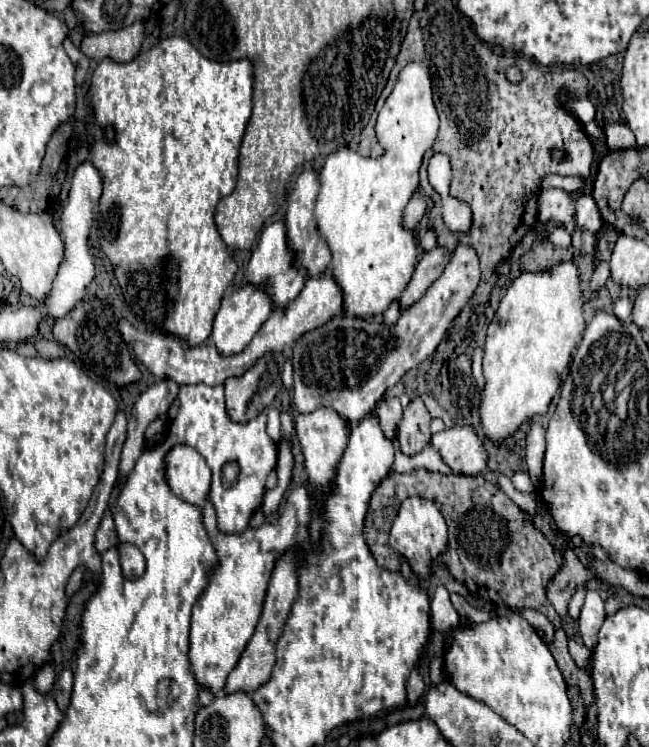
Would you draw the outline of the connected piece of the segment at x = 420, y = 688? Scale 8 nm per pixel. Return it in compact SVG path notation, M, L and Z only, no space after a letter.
M414 669L414 671L410 673L410 679L408 679L406 689L408 689L408 703L410 703L410 705L414 705L414 703L424 695L426 685L424 685L424 679L422 679L422 675L418 673L418 669Z

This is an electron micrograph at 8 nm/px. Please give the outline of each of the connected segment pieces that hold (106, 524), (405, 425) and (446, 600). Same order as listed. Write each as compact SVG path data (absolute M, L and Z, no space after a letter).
M106 511L102 523L100 523L98 531L96 531L96 549L98 549L98 553L104 553L112 545L118 545L118 535L116 535L116 527L114 527L112 515L110 515L110 511Z
M414 397L398 425L398 447L404 455L416 455L430 443L430 421L422 399Z
M438 587L432 597L430 621L432 621L432 629L436 629L436 631L448 631L452 627L458 627L460 615L454 611L446 587Z

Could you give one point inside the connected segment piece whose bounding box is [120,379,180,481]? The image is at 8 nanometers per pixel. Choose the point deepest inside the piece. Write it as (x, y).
(155, 401)

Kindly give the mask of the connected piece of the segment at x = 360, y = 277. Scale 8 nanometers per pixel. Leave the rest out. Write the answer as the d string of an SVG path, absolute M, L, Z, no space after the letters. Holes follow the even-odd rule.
M408 63L400 71L376 123L376 137L386 153L380 159L372 159L340 147L318 169L320 191L314 219L332 251L328 269L342 287L344 309L354 317L384 313L390 301L402 295L414 273L418 243L414 233L402 225L402 213L418 187L418 167L424 153L434 145L436 133L438 111L432 99L429 71L420 63ZM370 161L376 161L372 169Z

